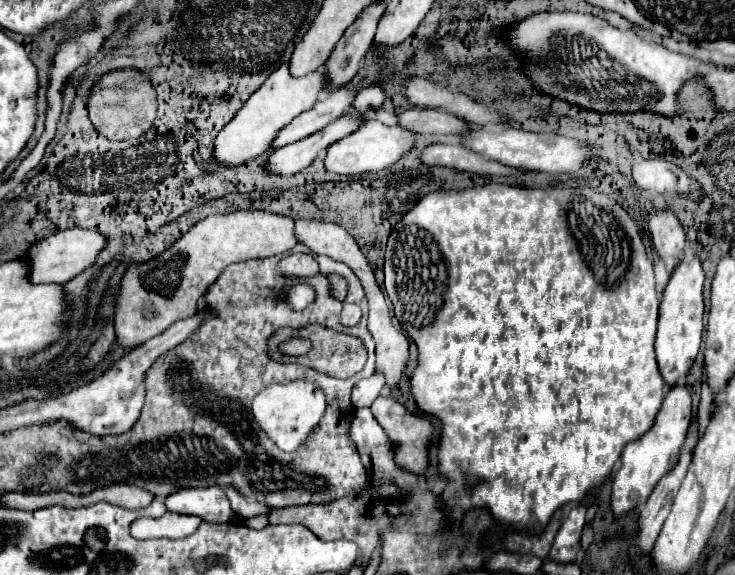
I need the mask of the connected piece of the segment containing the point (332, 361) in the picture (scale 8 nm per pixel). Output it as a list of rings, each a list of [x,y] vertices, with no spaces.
[[[316,324],[308,326],[308,328],[302,328],[298,332],[294,332],[290,328],[282,328],[280,332],[276,332],[270,338],[270,356],[274,360],[286,362],[286,356],[280,352],[280,346],[286,340],[290,340],[290,338],[308,338],[312,342],[312,348],[306,354],[302,354],[302,356],[288,356],[288,362],[310,366],[314,370],[320,370],[320,372],[336,376],[336,378],[350,378],[352,374],[360,372],[360,368],[364,368],[364,364],[366,364],[366,348],[364,348],[364,344],[362,344],[360,338],[348,336],[348,334],[338,334],[338,332],[332,332],[332,330],[328,330],[324,326],[316,326]]]

